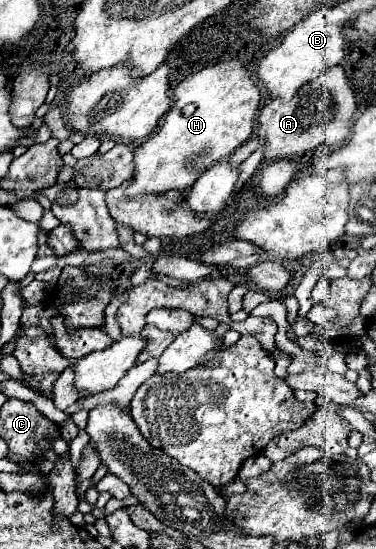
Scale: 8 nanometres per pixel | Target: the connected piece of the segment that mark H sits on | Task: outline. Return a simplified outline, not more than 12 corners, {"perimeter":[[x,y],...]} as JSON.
{"perimeter":[[229,58],[183,78],[135,148],[129,196],[191,186],[251,136],[261,92]]}

